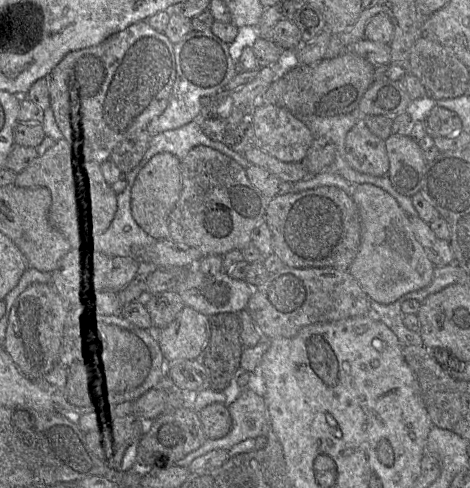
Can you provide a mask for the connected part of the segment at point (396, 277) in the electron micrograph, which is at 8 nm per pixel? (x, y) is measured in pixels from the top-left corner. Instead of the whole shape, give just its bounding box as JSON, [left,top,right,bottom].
[349,183,435,304]

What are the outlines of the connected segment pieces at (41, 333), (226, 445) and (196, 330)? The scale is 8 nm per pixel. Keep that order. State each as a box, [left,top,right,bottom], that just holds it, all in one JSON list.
[[2,283,70,380],[175,388,270,467],[156,306,208,363]]

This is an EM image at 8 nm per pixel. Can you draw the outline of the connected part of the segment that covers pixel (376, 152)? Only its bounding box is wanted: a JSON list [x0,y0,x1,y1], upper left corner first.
[345,120,389,175]

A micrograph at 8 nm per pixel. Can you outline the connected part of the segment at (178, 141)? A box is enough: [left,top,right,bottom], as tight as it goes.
[123,120,250,188]

